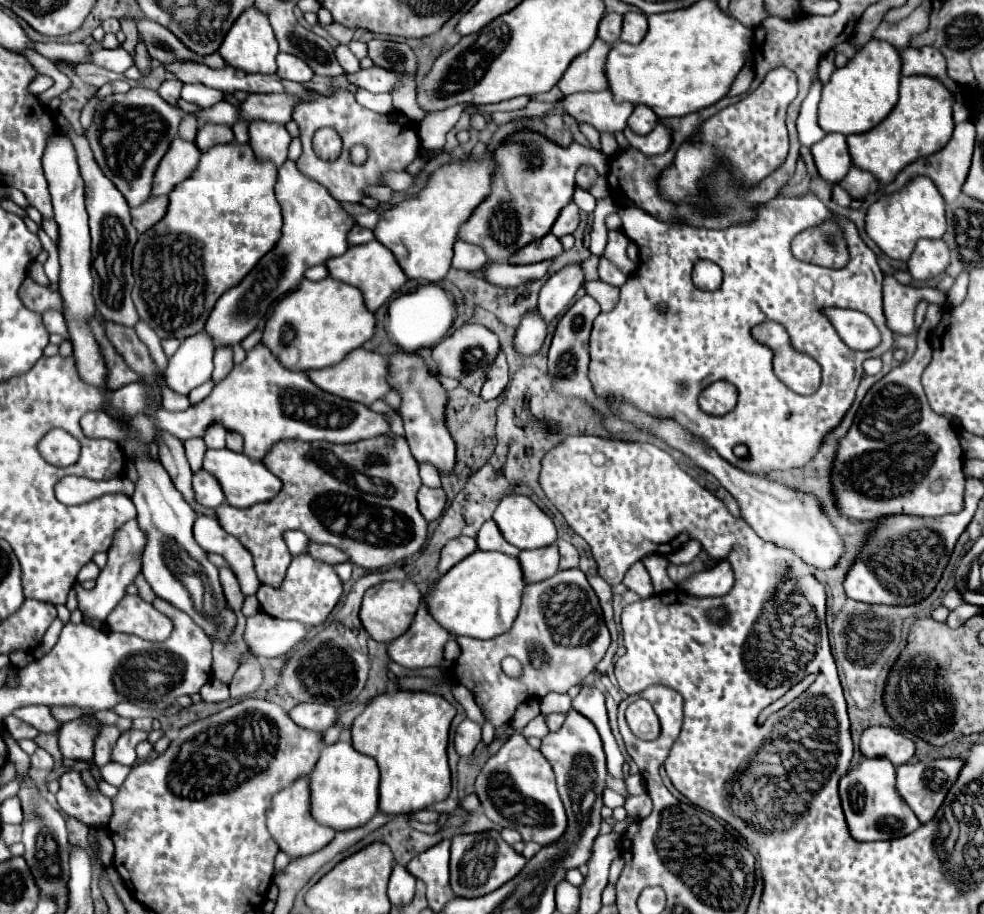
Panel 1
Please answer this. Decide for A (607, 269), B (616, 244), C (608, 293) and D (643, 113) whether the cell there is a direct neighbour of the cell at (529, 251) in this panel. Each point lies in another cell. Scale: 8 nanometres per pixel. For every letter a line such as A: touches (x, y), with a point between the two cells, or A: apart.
A: apart
B: apart
C: apart
D: apart

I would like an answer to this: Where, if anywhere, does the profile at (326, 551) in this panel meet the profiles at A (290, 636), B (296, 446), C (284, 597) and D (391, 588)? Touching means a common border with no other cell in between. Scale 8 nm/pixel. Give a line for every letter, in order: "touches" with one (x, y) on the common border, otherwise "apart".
A: apart
B: touches (332, 546)
C: touches (320, 560)
D: apart

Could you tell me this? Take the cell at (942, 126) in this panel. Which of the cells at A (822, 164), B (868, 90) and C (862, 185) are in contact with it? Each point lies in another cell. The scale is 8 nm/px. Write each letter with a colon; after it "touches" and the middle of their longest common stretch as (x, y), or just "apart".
A: touches (848, 150)
B: touches (886, 117)
C: touches (868, 172)

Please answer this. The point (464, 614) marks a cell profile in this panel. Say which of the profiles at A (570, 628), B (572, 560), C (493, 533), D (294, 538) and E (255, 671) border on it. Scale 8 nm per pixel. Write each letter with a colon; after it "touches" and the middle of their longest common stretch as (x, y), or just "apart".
A: touches (503, 632)
B: apart
C: touches (497, 551)
D: apart
E: apart

